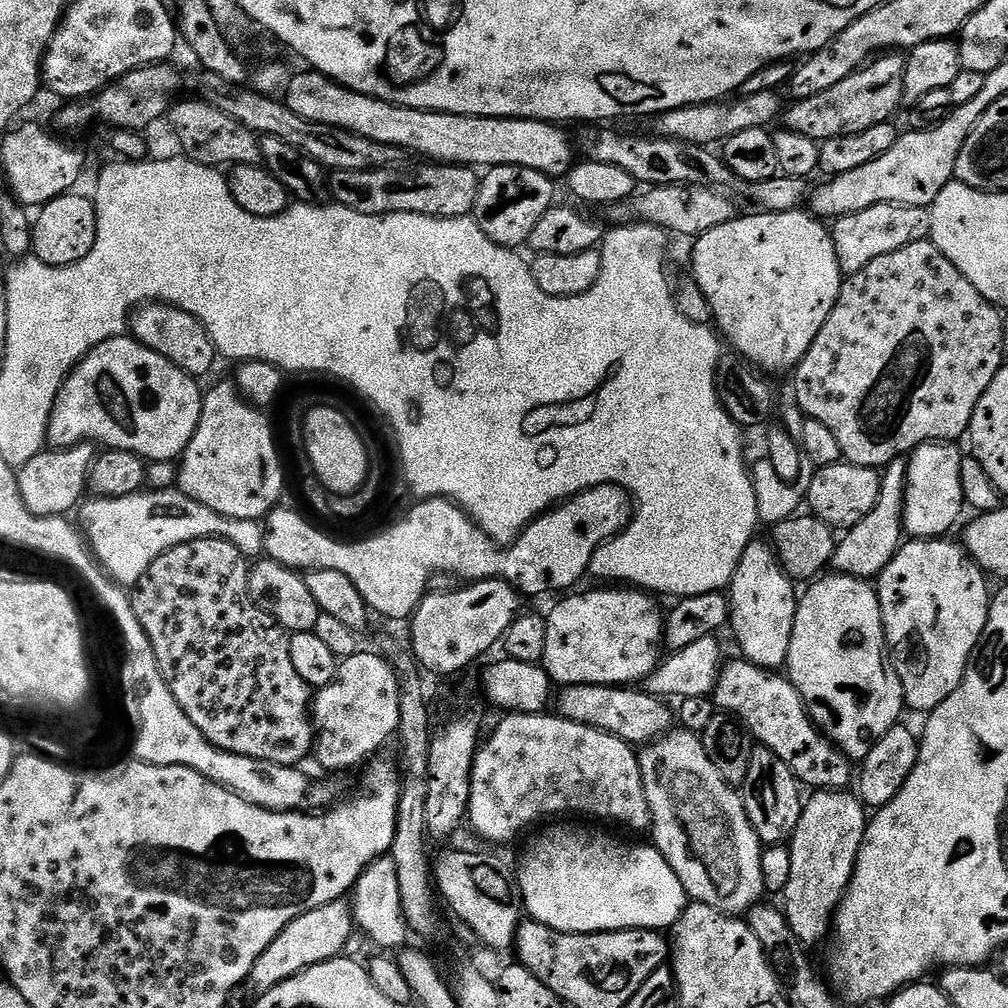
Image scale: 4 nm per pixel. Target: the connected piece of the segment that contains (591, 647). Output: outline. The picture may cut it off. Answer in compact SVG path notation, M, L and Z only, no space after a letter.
M604 586L601 592L584 592L581 596L572 596L576 594L568 594L560 600L552 608L552 613L546 616L546 654L542 661L542 667L547 672L553 685L567 686L570 684L597 684L598 686L606 686L607 684L615 684L617 686L636 686L644 681L646 677L651 675L656 668L662 663L662 655L660 656L660 648L665 647L664 642L664 621L665 613L660 613L660 608L656 605L657 597L643 590L633 590L628 586Z

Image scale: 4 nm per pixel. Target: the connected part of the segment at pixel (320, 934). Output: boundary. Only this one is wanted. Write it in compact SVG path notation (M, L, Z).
M347 899L335 900L333 904L326 906L318 906L294 918L294 922L290 922L290 926L286 926L282 934L278 934L278 938L270 942L270 946L266 946L266 950L262 952L262 958L254 962L250 985L252 984L256 994L263 994L274 986L294 978L310 966L318 966L327 960L337 959L345 951L347 940L353 933L354 917Z

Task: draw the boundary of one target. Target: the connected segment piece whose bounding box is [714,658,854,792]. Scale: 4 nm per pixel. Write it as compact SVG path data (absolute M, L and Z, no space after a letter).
M743 658L729 659L720 671L714 699L725 713L731 714L748 729L759 747L769 748L796 775L801 785L812 790L842 792L854 780L854 764L815 724L787 675L768 671Z

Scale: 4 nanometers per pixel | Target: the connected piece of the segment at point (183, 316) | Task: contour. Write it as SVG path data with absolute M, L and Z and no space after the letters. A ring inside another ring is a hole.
M152 302L141 307L131 317L130 332L147 348L162 354L162 358L181 368L187 376L201 378L200 376L206 375L216 364L218 346L209 338L208 331L202 327L200 320L186 314L186 310L172 307L171 304Z

